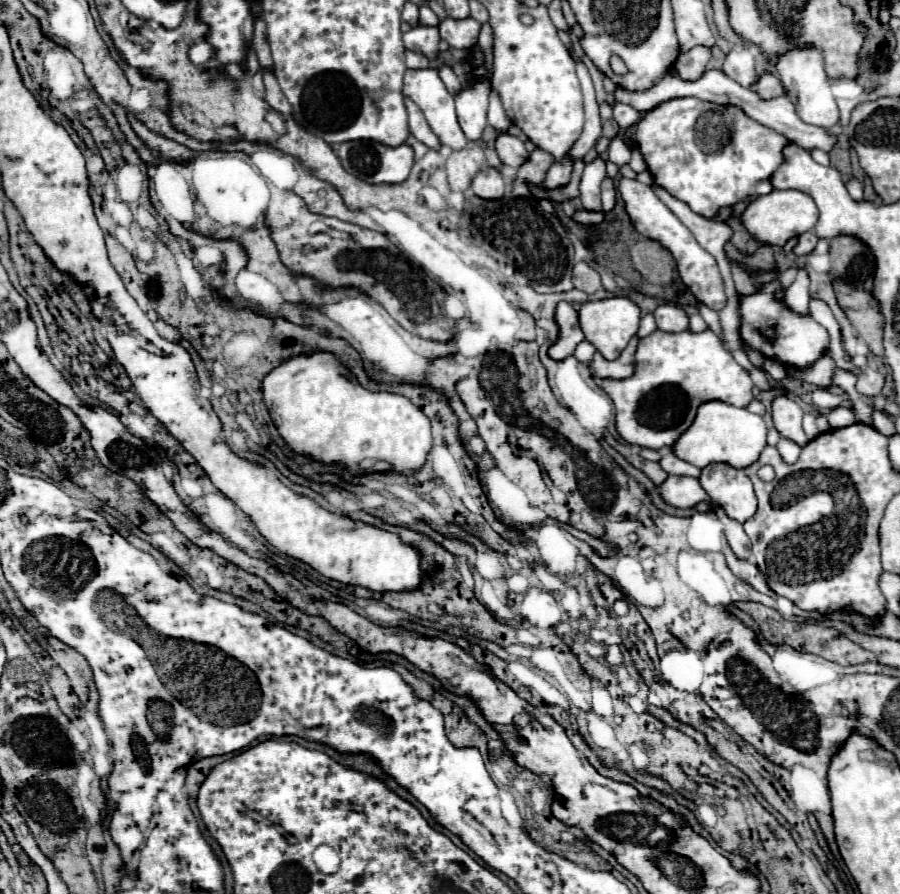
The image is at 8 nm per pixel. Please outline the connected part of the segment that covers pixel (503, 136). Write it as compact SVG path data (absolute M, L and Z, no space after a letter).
M501 132L497 136L495 150L497 150L501 162L507 166L521 166L521 162L525 162L525 158L527 158L527 150L525 150L523 142L519 138L511 136L509 132Z

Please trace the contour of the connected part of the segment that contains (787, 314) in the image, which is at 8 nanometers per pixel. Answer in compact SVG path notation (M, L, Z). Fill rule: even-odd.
M781 280L761 284L753 294L737 294L739 314L741 314L741 338L749 350L759 352L765 358L771 358L787 368L809 370L819 358L825 356L829 348L827 330L815 322L809 314L793 312L783 298L777 296L781 290Z

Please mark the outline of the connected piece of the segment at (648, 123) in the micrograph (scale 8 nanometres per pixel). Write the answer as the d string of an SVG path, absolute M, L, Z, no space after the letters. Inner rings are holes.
M673 98L661 102L637 122L635 140L653 180L671 196L687 202L693 212L705 218L713 218L721 208L755 196L757 182L769 180L773 176L773 172L785 162L785 146L791 144L789 138L785 138L783 134L749 118L743 108L721 106L699 98Z

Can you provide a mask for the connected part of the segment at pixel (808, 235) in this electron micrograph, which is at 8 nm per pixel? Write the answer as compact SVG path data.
M805 232L805 234L801 234L799 236L799 244L795 246L795 254L797 256L807 256L807 254L811 254L813 250L815 250L815 246L817 246L817 236L813 234L813 232Z

